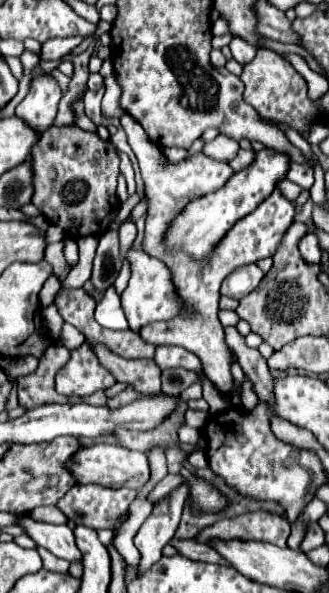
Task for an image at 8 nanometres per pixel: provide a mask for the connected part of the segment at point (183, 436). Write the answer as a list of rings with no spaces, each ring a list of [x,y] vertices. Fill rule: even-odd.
[[[182,425],[178,429],[178,441],[180,443],[198,443],[200,439],[200,431],[194,429],[194,427],[188,427],[188,425]]]

